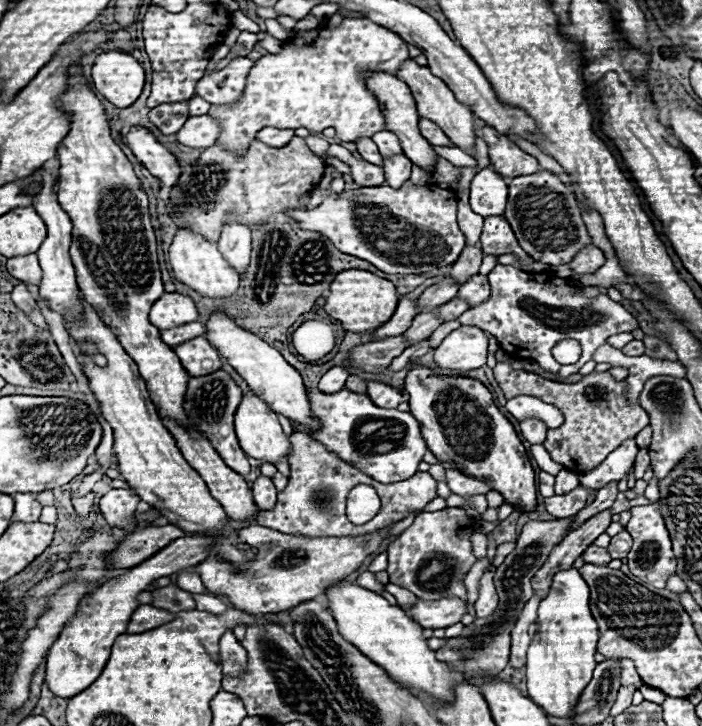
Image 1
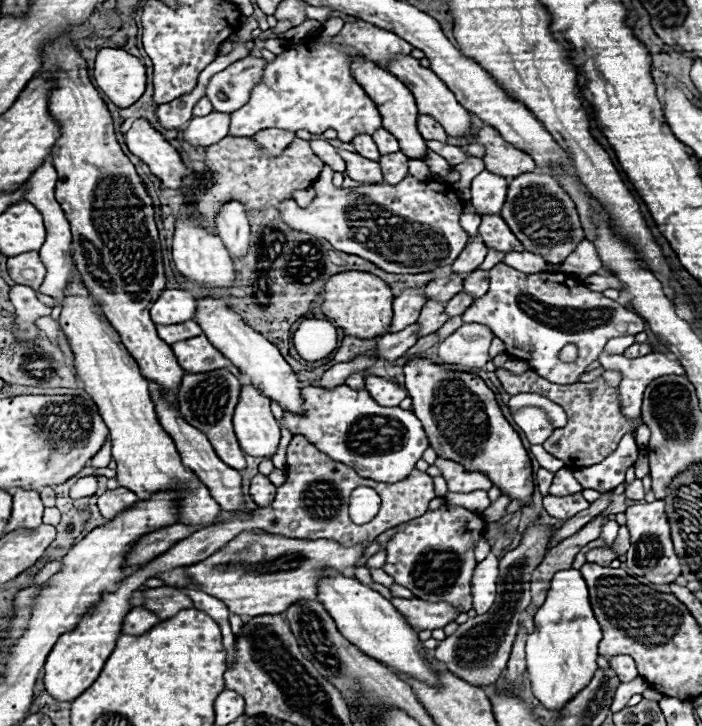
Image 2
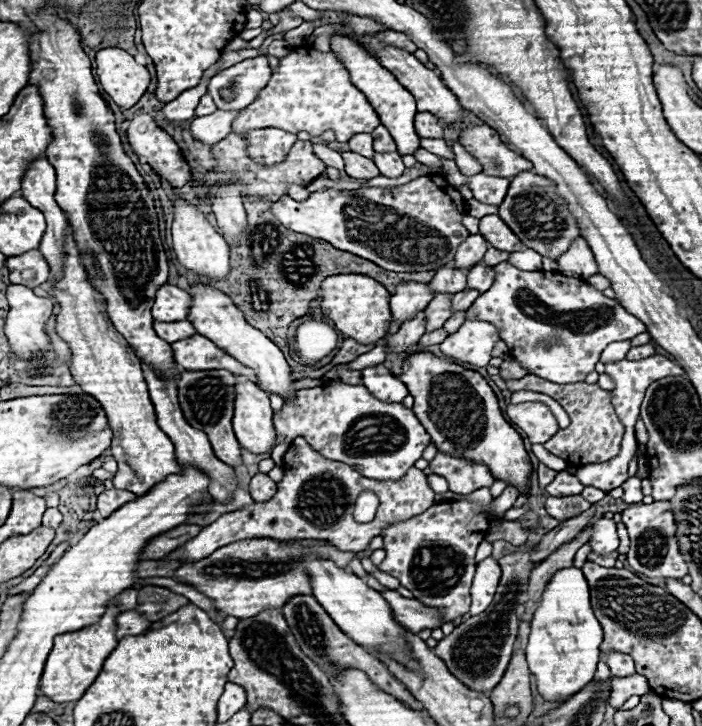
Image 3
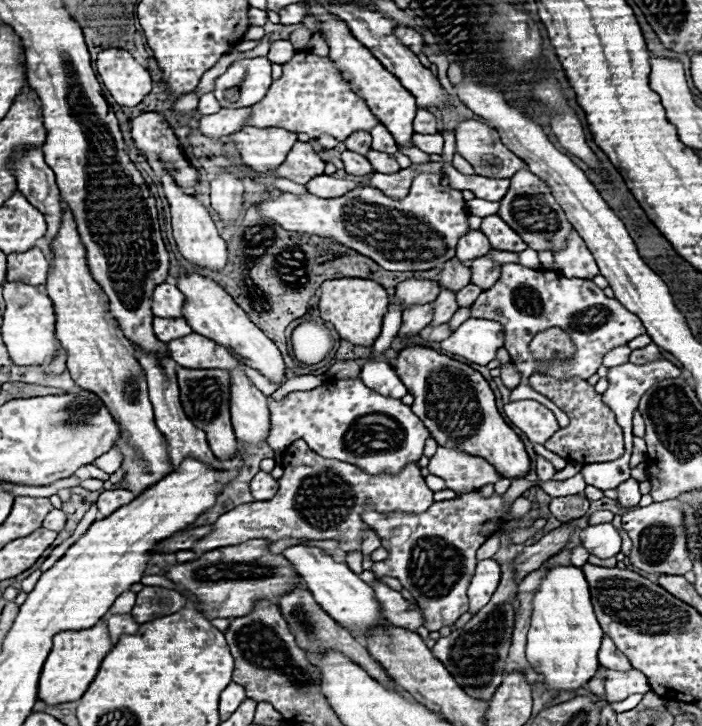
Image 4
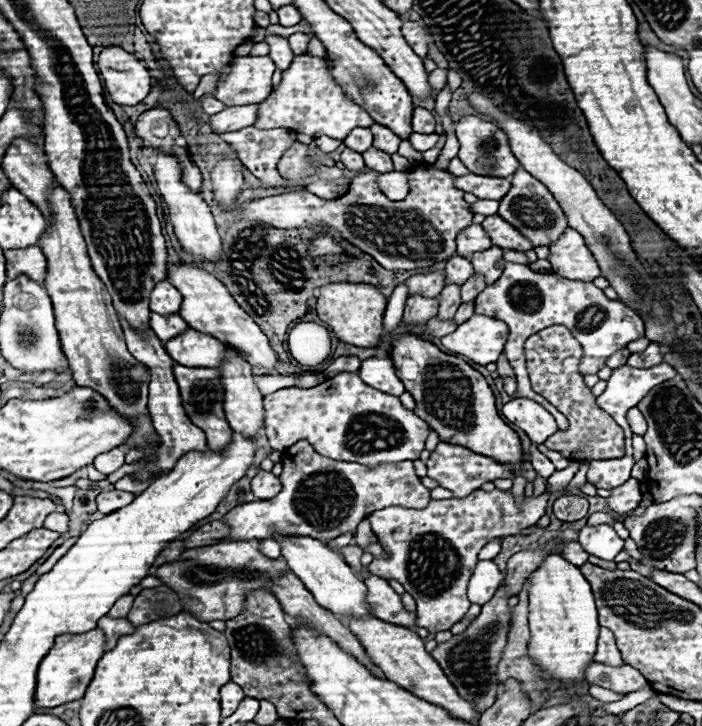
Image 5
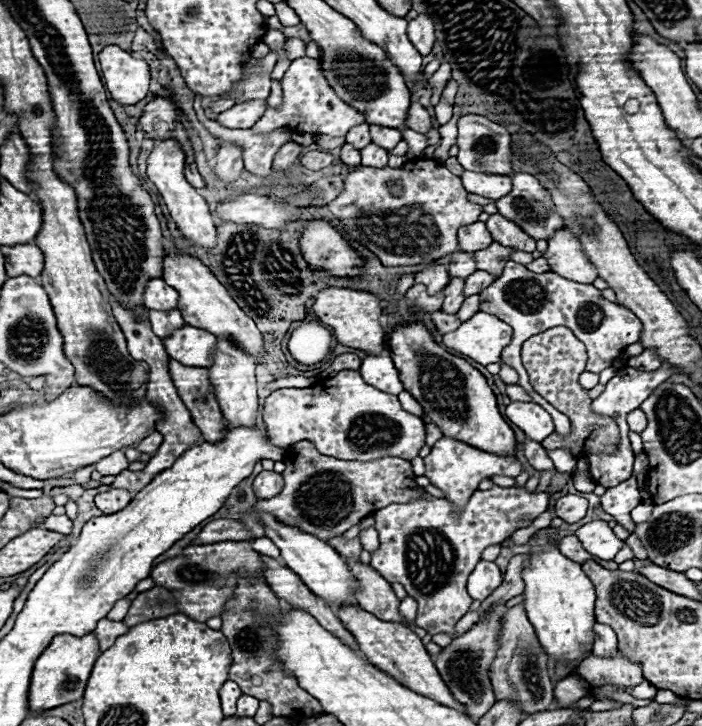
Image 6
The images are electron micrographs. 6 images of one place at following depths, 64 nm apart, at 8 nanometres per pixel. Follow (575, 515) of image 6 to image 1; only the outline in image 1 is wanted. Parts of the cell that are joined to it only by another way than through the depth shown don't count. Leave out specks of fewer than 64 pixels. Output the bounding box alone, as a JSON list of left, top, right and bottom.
[544,486,594,518]

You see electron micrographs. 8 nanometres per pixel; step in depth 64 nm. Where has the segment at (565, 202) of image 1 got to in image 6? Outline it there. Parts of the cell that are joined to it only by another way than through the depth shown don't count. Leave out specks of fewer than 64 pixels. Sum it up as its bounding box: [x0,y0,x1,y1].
[498,172,564,240]

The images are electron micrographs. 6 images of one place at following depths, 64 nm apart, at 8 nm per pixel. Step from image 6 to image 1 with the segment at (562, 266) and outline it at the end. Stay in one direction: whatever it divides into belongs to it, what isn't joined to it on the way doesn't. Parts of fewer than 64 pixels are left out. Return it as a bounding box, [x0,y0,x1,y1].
[572,246,606,274]

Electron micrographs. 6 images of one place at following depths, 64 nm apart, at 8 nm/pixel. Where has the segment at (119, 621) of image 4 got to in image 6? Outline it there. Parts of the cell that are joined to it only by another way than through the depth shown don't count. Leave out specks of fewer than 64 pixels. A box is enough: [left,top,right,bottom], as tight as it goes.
[96,618,128,652]

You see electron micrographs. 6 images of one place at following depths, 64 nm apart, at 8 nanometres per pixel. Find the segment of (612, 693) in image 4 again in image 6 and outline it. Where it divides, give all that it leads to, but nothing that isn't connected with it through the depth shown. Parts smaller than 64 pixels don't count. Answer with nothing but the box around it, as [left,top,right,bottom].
[576,652,644,688]

